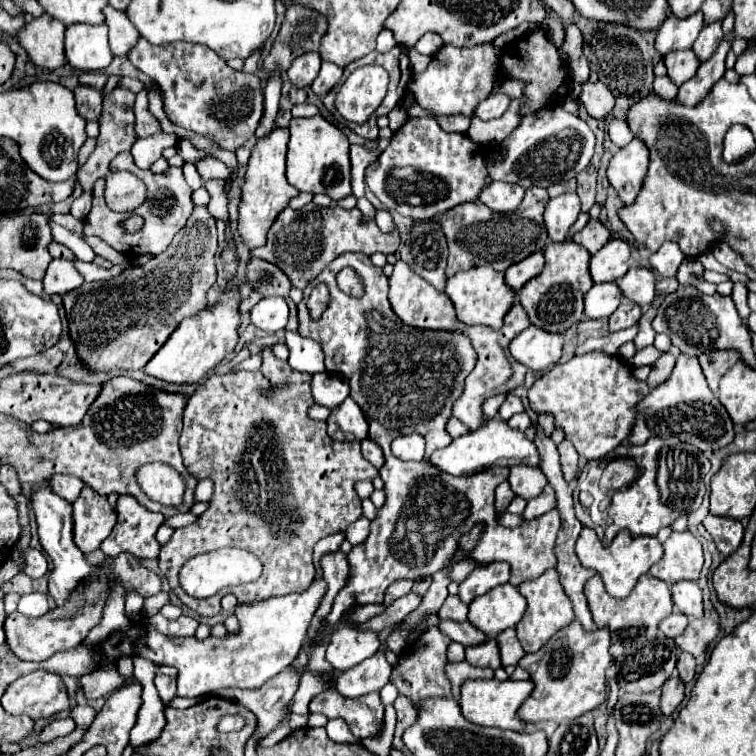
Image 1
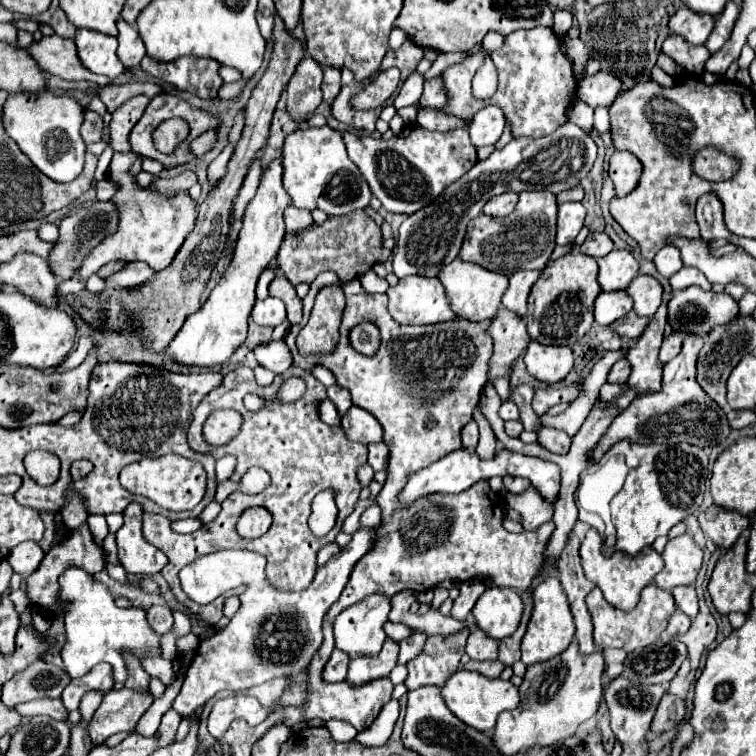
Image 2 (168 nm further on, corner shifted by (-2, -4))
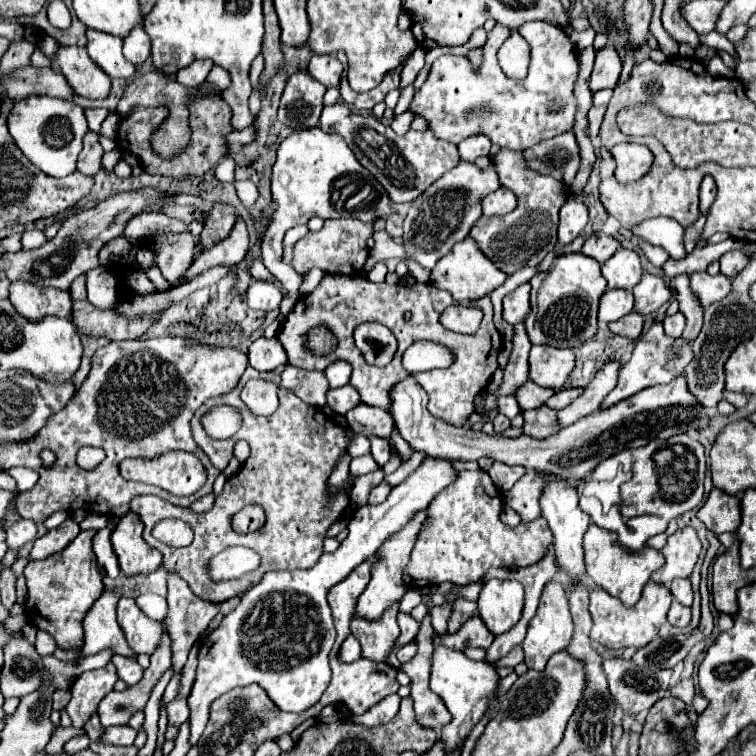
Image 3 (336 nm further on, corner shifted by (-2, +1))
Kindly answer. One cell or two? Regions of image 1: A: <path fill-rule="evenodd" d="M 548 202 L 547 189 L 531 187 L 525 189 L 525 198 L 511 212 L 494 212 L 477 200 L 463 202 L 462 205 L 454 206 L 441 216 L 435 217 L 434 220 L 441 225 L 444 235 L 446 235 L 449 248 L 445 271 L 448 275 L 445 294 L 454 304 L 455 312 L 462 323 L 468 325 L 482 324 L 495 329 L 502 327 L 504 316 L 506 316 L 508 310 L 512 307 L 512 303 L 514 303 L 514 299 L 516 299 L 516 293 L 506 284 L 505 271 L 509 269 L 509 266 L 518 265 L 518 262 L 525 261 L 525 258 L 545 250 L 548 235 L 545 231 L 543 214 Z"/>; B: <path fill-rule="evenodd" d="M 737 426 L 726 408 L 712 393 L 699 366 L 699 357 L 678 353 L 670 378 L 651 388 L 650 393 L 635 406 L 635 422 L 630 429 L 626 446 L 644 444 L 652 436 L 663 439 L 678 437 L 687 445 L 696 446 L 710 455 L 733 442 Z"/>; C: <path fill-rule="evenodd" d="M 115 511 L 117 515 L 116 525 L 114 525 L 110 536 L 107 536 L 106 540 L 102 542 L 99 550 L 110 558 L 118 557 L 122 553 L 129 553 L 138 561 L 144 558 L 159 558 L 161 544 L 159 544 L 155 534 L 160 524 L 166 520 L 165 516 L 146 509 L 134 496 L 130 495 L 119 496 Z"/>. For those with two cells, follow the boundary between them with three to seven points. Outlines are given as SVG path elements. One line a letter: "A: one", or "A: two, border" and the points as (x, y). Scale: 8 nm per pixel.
A: two, border (504, 272), (496, 270), (491, 265), (476, 265), (456, 271), (448, 276)
B: one
C: one

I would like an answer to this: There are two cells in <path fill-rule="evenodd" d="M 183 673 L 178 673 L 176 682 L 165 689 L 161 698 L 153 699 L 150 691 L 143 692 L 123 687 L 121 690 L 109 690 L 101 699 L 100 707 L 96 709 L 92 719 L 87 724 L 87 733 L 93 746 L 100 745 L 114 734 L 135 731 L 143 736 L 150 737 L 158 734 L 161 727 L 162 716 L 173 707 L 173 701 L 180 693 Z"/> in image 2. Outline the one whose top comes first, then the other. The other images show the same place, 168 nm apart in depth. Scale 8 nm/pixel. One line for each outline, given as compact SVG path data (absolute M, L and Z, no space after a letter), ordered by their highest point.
M178 673L176 682L165 689L161 698L153 699L153 703L149 706L148 710L140 716L140 720L138 720L138 724L136 724L136 728L134 729L135 732L146 736L146 738L158 734L162 716L173 707L173 701L180 693L183 680L183 673Z
M129 687L105 693L100 707L87 724L88 737L93 746L104 743L114 734L134 731L140 716L148 710L152 701L150 691L137 691Z

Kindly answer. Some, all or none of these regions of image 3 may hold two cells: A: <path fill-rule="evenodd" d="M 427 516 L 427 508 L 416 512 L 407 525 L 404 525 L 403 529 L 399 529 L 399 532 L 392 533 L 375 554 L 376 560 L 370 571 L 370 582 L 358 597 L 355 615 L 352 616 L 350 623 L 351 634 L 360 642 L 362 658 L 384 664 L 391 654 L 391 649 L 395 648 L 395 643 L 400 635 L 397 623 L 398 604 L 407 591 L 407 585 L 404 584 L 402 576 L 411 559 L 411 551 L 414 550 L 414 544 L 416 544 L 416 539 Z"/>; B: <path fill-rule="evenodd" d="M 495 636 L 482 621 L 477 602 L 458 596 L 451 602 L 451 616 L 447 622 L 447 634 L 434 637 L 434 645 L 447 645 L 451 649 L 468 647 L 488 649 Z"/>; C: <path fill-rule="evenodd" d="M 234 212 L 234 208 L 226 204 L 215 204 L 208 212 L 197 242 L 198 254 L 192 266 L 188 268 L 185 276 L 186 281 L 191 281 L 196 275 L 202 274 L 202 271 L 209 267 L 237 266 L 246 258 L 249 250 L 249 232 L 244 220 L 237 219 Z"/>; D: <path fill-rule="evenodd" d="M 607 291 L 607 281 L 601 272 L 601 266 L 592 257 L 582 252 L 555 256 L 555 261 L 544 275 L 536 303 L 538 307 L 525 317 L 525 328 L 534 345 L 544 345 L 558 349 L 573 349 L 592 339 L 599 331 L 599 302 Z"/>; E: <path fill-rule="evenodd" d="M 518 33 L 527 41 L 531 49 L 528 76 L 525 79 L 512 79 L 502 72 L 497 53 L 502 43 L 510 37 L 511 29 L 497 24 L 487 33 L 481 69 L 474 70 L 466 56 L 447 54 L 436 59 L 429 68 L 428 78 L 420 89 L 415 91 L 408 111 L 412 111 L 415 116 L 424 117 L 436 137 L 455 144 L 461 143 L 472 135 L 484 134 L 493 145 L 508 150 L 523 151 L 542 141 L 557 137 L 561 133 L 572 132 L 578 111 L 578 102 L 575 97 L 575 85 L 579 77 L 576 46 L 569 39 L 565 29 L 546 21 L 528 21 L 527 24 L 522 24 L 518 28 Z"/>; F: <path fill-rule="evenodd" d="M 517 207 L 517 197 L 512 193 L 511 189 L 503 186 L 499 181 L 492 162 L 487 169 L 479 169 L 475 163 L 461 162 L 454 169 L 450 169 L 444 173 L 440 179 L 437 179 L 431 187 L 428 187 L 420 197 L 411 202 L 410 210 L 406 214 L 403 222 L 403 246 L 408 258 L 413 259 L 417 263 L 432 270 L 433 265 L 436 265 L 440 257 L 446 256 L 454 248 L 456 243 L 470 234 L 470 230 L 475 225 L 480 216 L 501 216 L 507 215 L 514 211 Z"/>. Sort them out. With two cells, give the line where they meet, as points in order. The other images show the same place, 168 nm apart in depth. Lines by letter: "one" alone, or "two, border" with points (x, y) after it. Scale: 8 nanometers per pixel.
A: two, border (398, 602), (393, 603), (375, 620), (367, 620), (355, 615)
B: two, border (477, 613), (475, 612), (454, 632), (447, 634)
C: two, border (237, 219), (231, 231), (224, 238), (198, 250)
D: one
E: one
F: two, border (501, 186), (489, 192), (480, 202), (483, 215)

